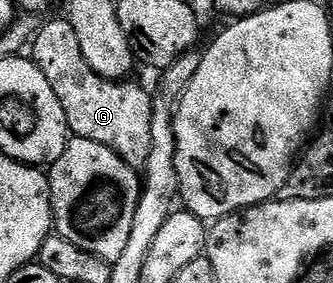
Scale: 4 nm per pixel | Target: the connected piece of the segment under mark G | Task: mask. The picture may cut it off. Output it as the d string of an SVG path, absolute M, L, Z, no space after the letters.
M61 16L52 22L46 21L45 26L31 43L31 57L33 63L47 76L47 84L51 84L55 96L59 96L59 104L63 104L63 112L67 115L67 124L76 137L95 140L111 152L115 152L131 167L144 167L149 149L151 148L151 116L153 115L153 95L144 90L134 80L114 80L99 76L83 60L83 52L79 48L79 40L75 36L75 28L71 28L68 17Z

